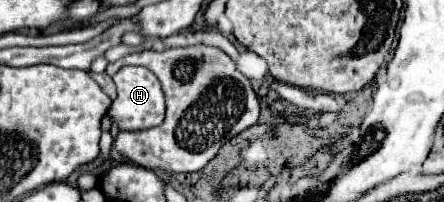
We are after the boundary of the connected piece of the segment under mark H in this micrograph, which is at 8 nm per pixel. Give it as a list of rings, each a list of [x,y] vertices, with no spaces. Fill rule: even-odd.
[[[124,66],[114,74],[114,82],[118,88],[118,98],[110,106],[110,118],[118,122],[120,130],[148,130],[160,126],[164,122],[164,92],[160,80],[144,66]]]

